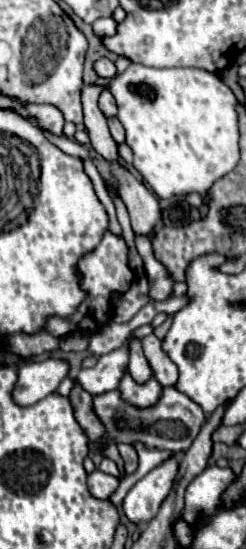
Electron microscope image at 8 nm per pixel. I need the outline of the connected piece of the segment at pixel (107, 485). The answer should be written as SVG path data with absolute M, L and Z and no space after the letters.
M96 468L94 472L88 474L88 488L90 488L92 496L104 500L104 498L108 498L118 488L118 478L108 476L108 474L104 474L104 472L100 472Z

